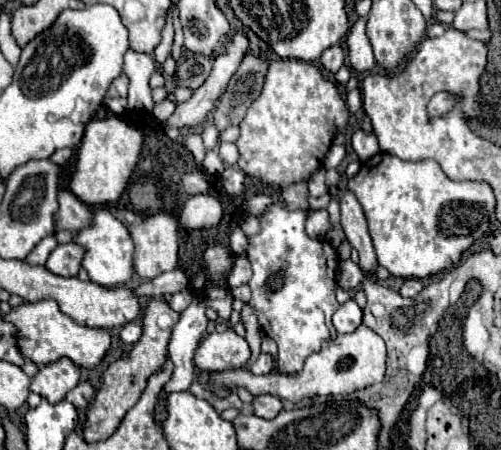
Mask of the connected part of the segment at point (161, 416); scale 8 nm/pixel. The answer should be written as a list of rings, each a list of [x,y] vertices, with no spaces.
[[[195,296],[193,302],[191,302],[191,304],[185,308],[185,312],[181,314],[181,320],[173,326],[173,336],[171,336],[171,342],[169,342],[169,358],[171,358],[171,362],[173,362],[173,374],[171,374],[169,382],[163,386],[163,392],[161,392],[161,396],[159,396],[157,404],[155,404],[155,414],[153,414],[153,418],[155,418],[157,424],[161,424],[163,420],[167,420],[167,416],[169,416],[169,414],[167,414],[167,396],[169,396],[171,392],[189,390],[189,386],[191,386],[191,382],[193,382],[193,352],[195,352],[195,348],[199,346],[203,334],[205,334],[207,328],[209,328],[209,318],[205,316],[205,308],[207,308],[205,300],[199,298],[199,296]]]

